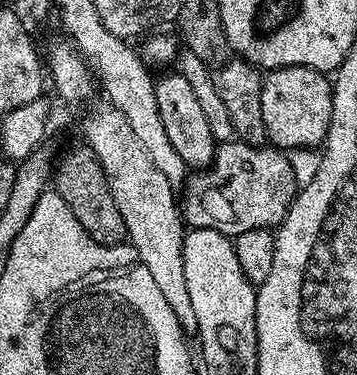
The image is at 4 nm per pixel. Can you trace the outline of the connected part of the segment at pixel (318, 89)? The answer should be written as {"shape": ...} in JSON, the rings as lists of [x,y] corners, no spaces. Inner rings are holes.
{"shape":[[[284,66],[282,70],[268,71],[261,84],[261,99],[265,137],[276,149],[294,152],[324,143],[333,111],[333,83],[322,71],[306,66]]]}

